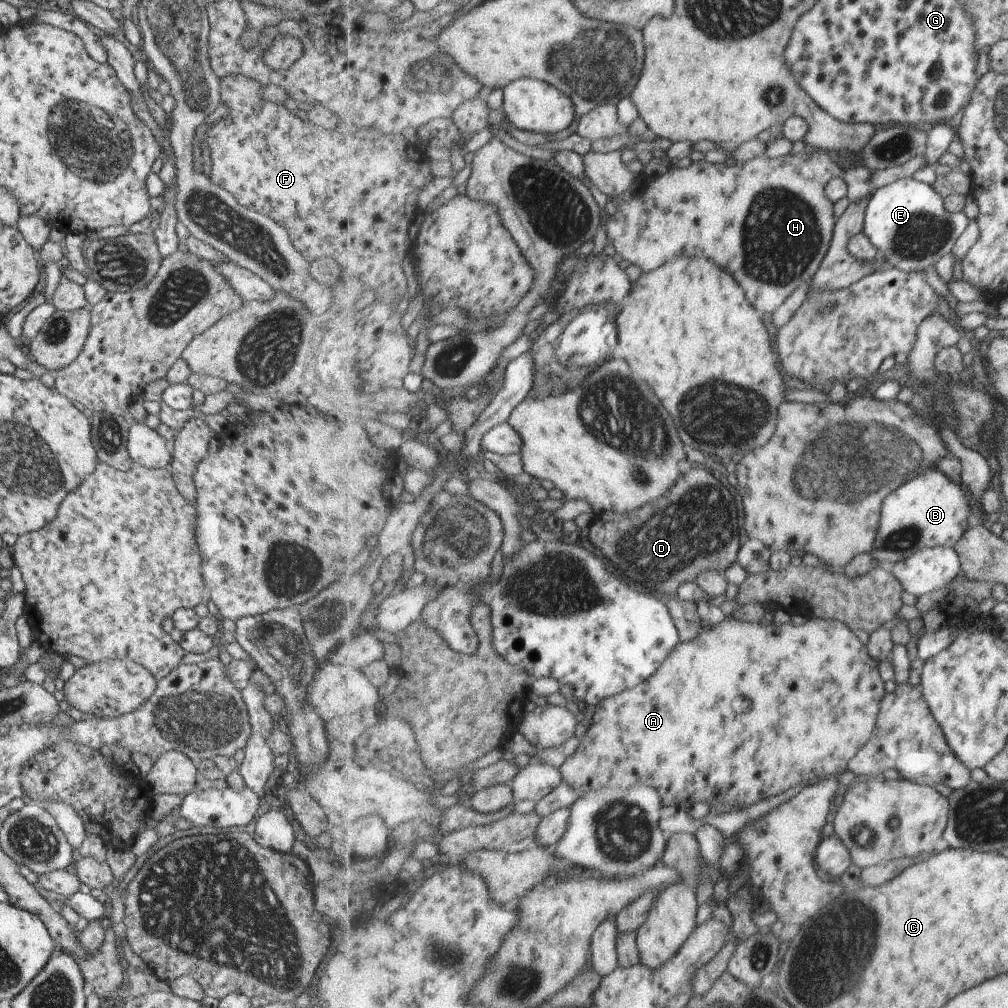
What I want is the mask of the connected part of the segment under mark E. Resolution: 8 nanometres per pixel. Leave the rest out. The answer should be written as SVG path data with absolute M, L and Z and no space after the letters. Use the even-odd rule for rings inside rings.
M905 177L884 187L878 188L871 196L864 220L864 233L871 242L881 250L886 258L887 267L897 267L907 272L925 271L925 268L937 264L943 256L947 256L959 236L965 232L969 218L965 212L952 213L945 207L945 199L935 190L933 185Z

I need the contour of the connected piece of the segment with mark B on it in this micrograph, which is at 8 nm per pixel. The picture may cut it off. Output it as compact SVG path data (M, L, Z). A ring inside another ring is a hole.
M937 468L923 471L911 482L900 486L883 503L877 544L871 553L875 562L891 562L894 565L923 549L954 548L974 522L969 490L963 482L953 482Z

